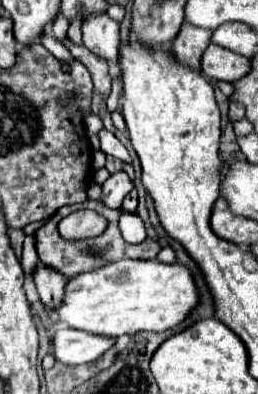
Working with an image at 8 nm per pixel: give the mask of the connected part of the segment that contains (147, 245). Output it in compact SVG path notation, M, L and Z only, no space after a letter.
M86 202L86 208L92 208L94 212L98 212L100 216L104 216L108 220L108 228L104 230L102 236L96 238L88 238L88 240L64 240L58 230L56 230L56 218L50 218L38 232L36 232L36 250L40 256L40 262L52 270L62 272L66 278L78 276L80 272L88 272L94 268L100 268L104 264L122 260L122 258L142 258L142 260L154 260L160 252L160 244L152 238L146 238L142 244L128 244L118 228L118 218L120 218L120 210L110 210L100 202Z

